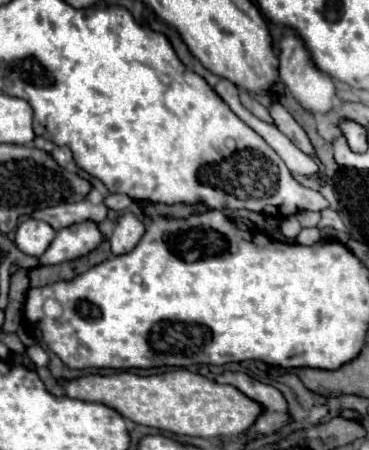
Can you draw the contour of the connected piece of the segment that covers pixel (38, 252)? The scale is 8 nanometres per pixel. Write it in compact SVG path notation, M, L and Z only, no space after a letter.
M28 218L16 230L16 246L30 256L42 256L56 236L54 228L48 222Z

